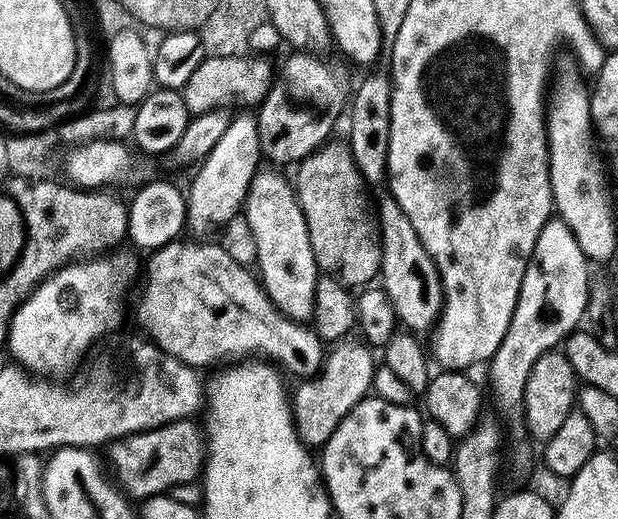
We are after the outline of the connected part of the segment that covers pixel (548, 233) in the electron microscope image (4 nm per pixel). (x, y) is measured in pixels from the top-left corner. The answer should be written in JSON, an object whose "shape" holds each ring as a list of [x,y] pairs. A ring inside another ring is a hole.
{"shape":[[[550,218],[543,226],[525,267],[511,326],[507,326],[499,350],[495,350],[493,359],[487,364],[489,380],[493,383],[493,400],[506,425],[522,427],[525,419],[523,390],[527,390],[527,374],[531,374],[531,366],[535,366],[543,354],[554,351],[572,332],[578,331],[584,321],[590,265],[572,230],[560,218]]]}

